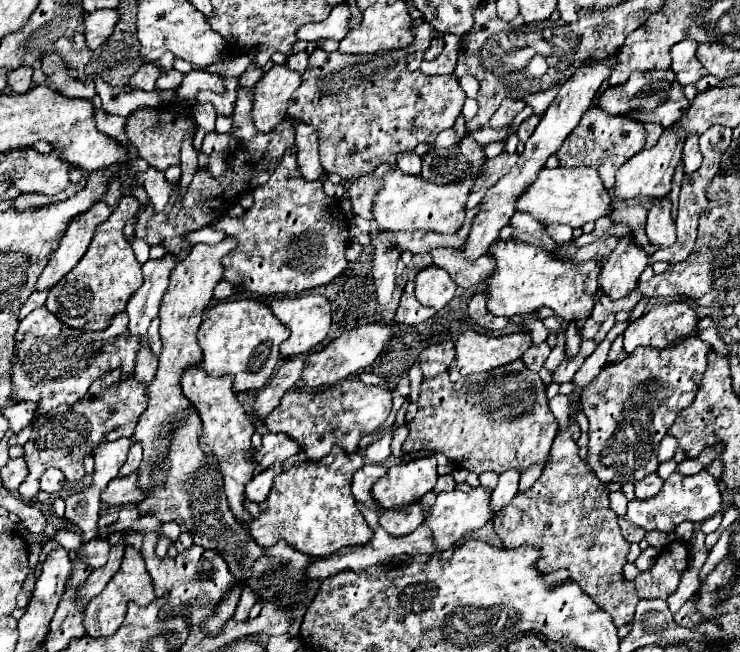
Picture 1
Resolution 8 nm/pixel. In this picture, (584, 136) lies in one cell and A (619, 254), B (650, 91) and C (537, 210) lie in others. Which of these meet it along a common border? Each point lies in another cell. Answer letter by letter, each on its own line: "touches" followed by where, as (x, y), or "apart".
A: apart
B: touches (619, 114)
C: touches (590, 167)

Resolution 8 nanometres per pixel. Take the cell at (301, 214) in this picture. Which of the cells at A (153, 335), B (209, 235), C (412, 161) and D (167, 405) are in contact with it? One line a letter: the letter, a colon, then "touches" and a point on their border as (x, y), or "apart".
A: apart
B: touches (217, 230)
C: apart
D: touches (229, 253)

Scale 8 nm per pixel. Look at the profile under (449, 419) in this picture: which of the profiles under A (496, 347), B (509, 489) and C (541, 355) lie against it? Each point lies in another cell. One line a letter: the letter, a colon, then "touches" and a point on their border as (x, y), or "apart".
A: touches (472, 374)
B: touches (511, 469)
C: touches (528, 367)

